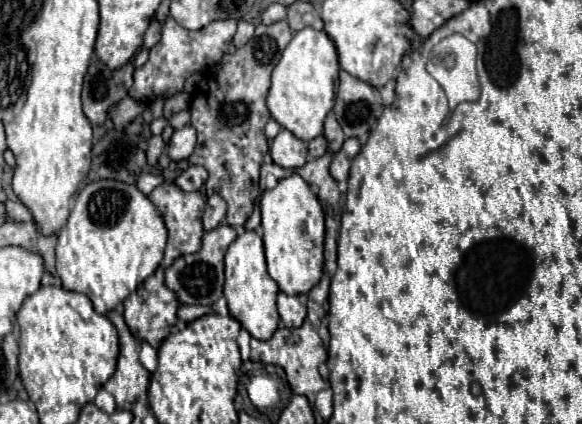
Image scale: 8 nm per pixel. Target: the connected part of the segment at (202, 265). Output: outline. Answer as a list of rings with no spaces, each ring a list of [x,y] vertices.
[[[219,224],[215,230],[203,234],[203,246],[195,254],[179,256],[165,270],[165,284],[177,296],[181,304],[197,304],[197,306],[213,306],[221,298],[223,290],[223,256],[229,244],[237,238],[235,230],[227,224]]]

